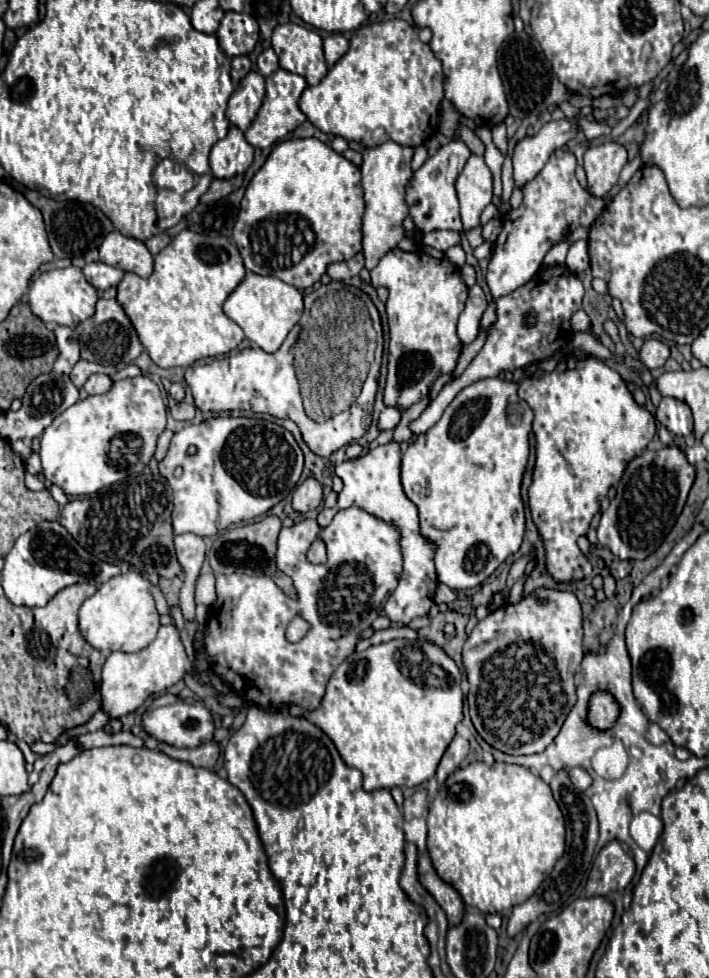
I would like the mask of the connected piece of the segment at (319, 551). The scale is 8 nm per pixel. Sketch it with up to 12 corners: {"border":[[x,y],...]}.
{"border":[[321,539],[311,545],[307,557],[325,563],[325,545]]}

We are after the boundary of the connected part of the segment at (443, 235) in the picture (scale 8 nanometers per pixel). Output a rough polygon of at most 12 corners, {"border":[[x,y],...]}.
{"border":[[455,231],[425,233],[423,245],[447,251],[459,243]]}

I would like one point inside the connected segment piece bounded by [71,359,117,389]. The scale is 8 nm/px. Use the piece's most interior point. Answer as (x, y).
(82, 370)

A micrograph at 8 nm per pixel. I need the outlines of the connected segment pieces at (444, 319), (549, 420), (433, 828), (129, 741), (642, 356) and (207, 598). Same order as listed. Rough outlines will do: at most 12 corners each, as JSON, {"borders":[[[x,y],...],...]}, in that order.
{"borders":[[[389,251],[385,405],[421,401],[461,353],[461,271]],[[569,355],[527,377],[533,521],[557,581],[655,437],[621,375]],[[477,761],[433,797],[427,851],[465,905],[527,901],[565,851],[551,787]],[[130,731],[115,734],[115,745],[142,747],[144,742]],[[647,339],[639,361],[647,369],[659,369],[669,359],[669,347]],[[199,575],[195,601],[215,603],[215,575]]]}

